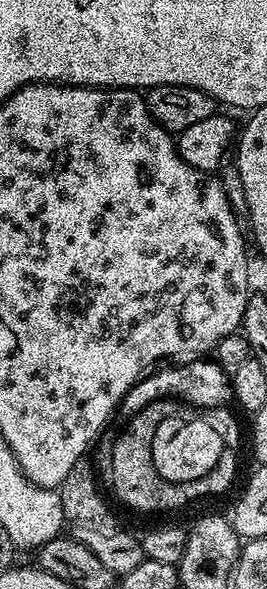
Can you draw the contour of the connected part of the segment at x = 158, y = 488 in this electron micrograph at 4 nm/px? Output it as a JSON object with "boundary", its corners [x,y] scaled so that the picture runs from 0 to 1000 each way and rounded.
{"boundary":[[[562,679],[532,689],[483,713],[479,725],[431,739],[427,822],[412,829],[416,837],[434,837],[434,846],[457,857],[483,859],[494,866],[528,866],[539,873],[599,873],[610,866],[685,868],[689,846],[719,847],[719,839],[753,839],[760,847],[775,847],[764,832],[779,832],[794,818],[640,818],[592,808],[592,795],[577,795],[569,756],[592,720],[607,720],[607,713],[622,713],[633,705],[629,689],[577,689]]]}

